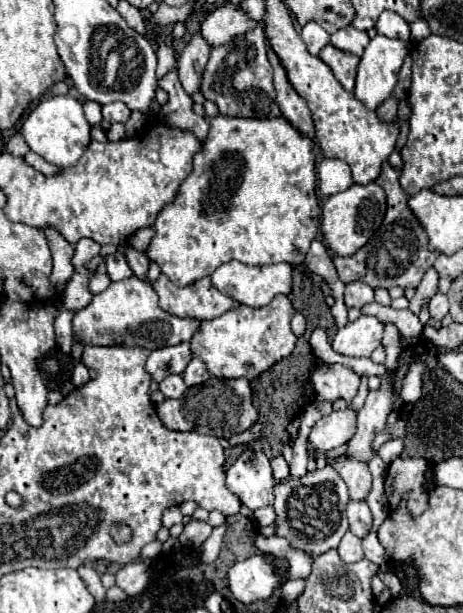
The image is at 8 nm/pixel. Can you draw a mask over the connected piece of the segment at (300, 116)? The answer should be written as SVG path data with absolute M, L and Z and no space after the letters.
M267 43L267 57L269 57L269 63L273 65L273 83L275 83L277 103L281 107L283 117L287 117L287 121L291 121L299 131L307 133L307 137L313 137L315 129L313 129L313 119L311 119L307 101L289 83L287 71L283 69L281 59L277 57L277 53L269 43Z

